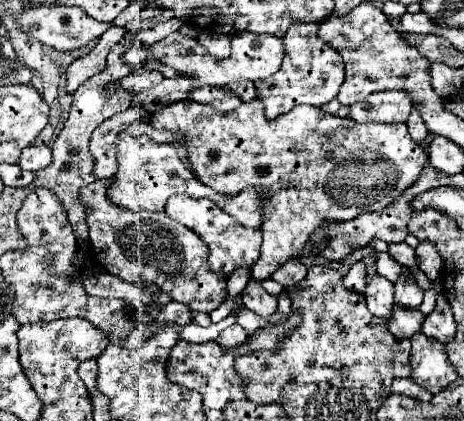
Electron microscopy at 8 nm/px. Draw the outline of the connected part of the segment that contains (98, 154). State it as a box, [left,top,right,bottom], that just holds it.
[90,106,140,180]

